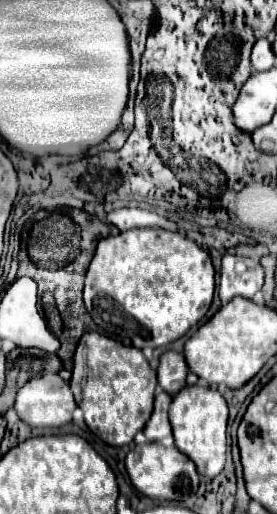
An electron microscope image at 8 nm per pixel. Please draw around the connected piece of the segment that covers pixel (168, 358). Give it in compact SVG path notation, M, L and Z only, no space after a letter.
M167 351L161 355L157 379L159 379L159 385L163 391L167 391L169 395L177 395L185 387L187 375L189 375L189 369L187 369L185 357L181 353Z

